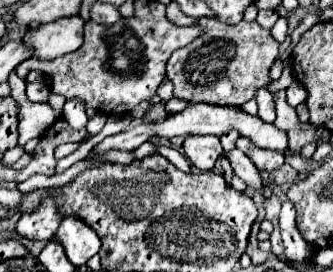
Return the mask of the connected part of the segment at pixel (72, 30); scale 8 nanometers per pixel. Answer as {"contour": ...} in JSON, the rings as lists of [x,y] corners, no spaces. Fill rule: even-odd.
{"contour":[[[67,16],[27,30],[23,36],[23,44],[31,48],[33,58],[55,60],[81,48],[83,26],[85,22],[81,16]]]}

